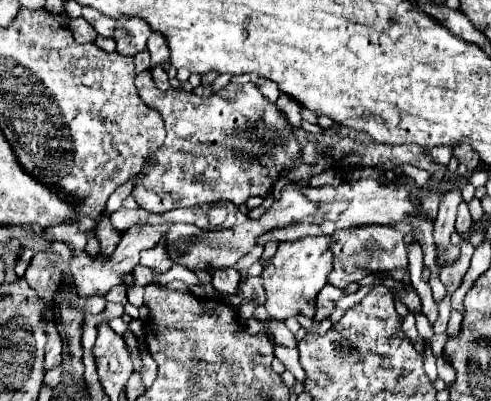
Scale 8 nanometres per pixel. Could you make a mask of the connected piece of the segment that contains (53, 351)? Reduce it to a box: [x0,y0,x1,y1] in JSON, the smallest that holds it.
[45,321,65,369]

